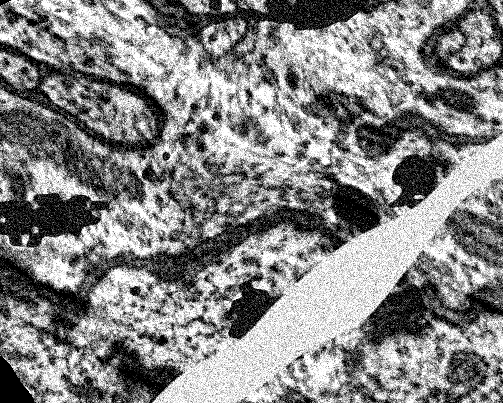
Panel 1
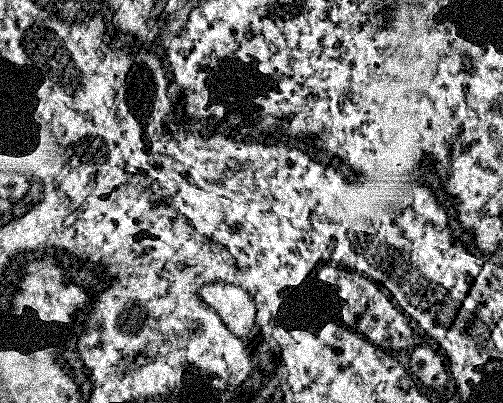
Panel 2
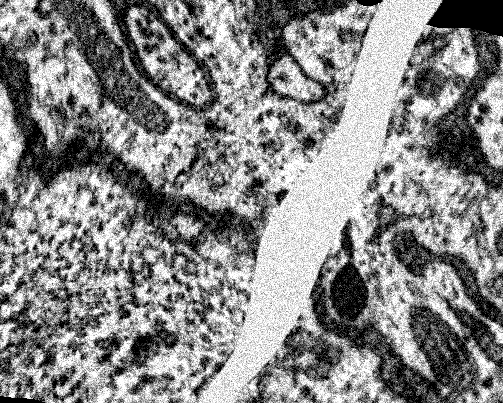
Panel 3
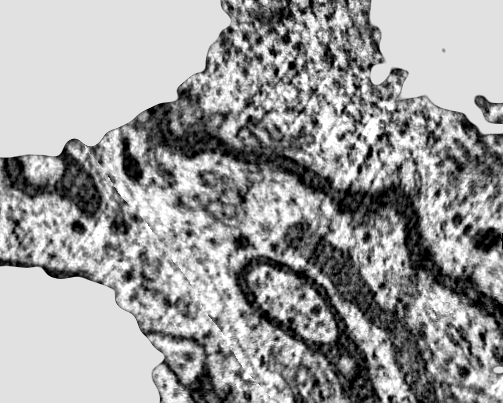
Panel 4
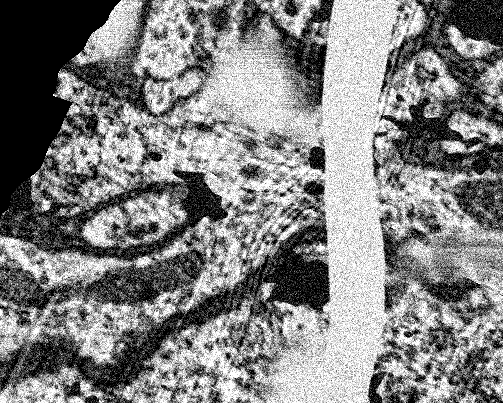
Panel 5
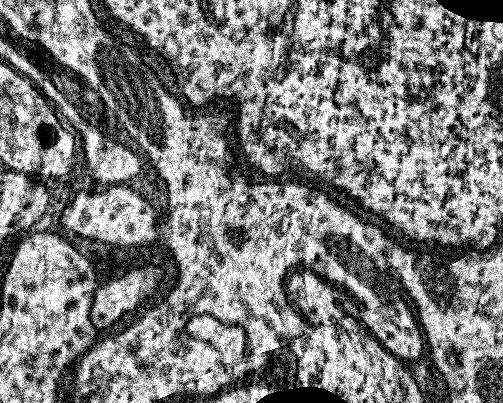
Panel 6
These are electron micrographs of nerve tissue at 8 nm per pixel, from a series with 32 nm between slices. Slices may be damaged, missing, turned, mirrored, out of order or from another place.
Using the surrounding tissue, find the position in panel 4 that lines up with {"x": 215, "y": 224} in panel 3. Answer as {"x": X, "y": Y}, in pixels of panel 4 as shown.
{"x": 203, "y": 131}

